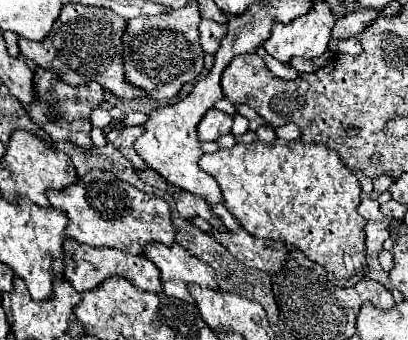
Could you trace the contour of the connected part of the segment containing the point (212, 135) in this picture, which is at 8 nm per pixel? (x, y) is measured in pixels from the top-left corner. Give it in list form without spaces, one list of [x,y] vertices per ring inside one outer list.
[[[210,108],[198,124],[198,138],[214,142],[218,136],[230,134],[230,130],[232,130],[232,116],[216,108]]]

